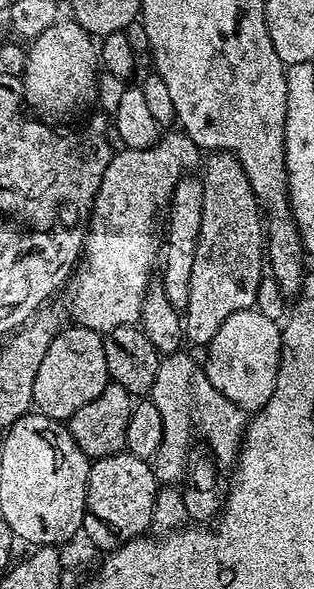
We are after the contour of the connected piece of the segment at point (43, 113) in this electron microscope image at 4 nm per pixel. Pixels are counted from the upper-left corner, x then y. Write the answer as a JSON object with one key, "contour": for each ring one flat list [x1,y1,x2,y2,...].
{"contour":[[71,18,60,19,45,33,33,40,28,47,26,70,21,77,26,107,40,120,57,124,57,121,71,115,76,108,81,110,98,99,98,76,101,62,94,37,91,37,79,23]]}

